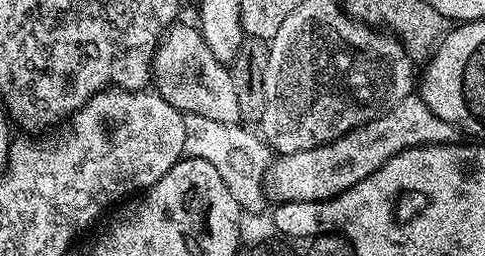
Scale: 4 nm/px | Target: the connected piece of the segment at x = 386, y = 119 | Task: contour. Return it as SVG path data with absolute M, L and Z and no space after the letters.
M412 94L373 122L346 132L333 142L272 159L263 180L263 191L268 201L275 200L279 204L332 200L345 190L357 186L357 182L369 178L369 174L381 170L381 166L385 166L389 158L401 154L401 150L426 144L453 144L456 140L456 128L445 122L445 118L437 118L437 114L425 106L418 94Z

